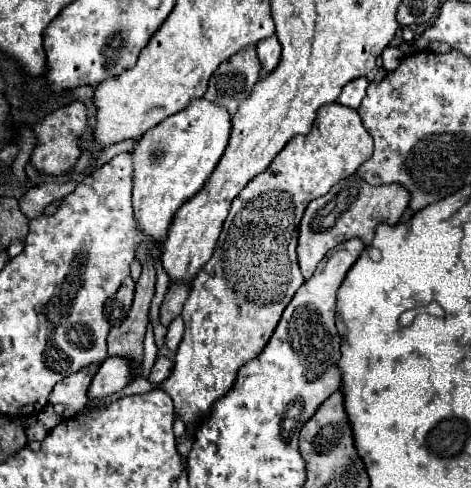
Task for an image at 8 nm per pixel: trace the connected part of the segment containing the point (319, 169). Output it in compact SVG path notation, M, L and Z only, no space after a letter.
M337 102L325 104L319 108L315 122L321 122L321 130L313 126L307 136L295 136L269 164L269 168L255 176L233 200L231 212L217 240L215 254L191 284L189 298L181 312L185 320L185 336L175 354L171 376L161 384L161 388L171 396L175 410L185 420L187 430L195 430L201 424L201 418L209 414L213 402L229 392L237 378L239 366L255 358L265 348L287 302L305 282L299 272L295 248L299 238L299 222L307 204L319 196L325 196L339 180L357 172L357 168L373 154L373 138L365 130L357 110L345 108Z

